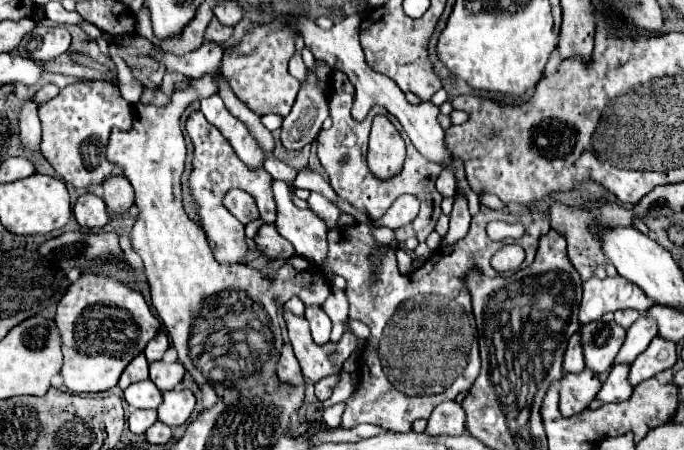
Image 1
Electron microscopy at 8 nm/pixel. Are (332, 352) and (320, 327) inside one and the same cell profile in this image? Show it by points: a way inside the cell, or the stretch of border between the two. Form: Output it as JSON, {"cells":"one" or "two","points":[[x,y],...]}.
{"cells":"two","points":[[304,316],[306,322],[309,322],[311,337],[317,345],[325,345],[325,343],[328,343],[330,340]]}

